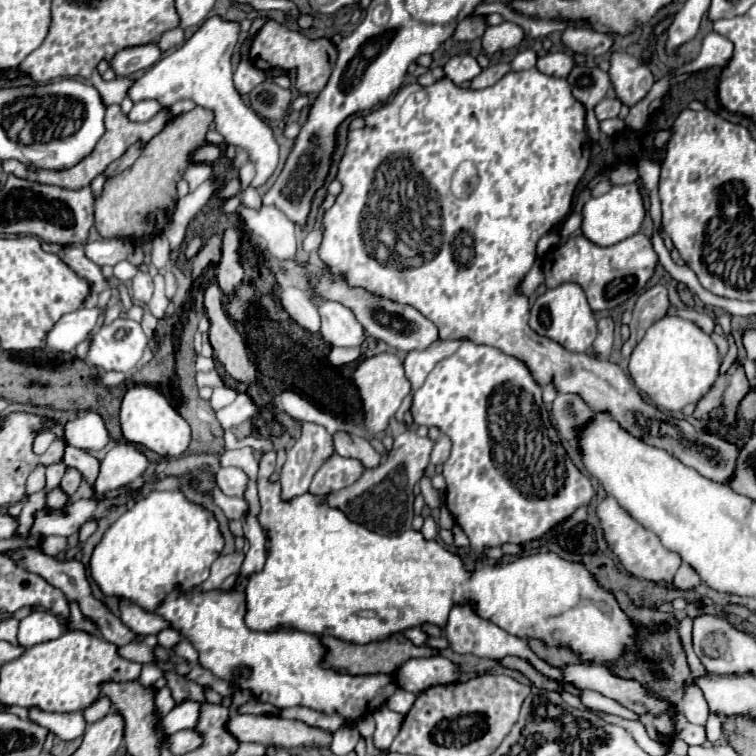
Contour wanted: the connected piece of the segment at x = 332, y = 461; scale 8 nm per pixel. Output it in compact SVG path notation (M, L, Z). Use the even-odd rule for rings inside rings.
M332 455L314 475L310 491L312 493L334 493L348 485L352 485L360 475L364 467L356 459L344 459L340 455Z

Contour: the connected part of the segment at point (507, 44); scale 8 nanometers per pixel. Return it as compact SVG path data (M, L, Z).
M504 21L496 27L488 27L484 37L482 37L482 47L486 53L496 53L502 49L510 49L516 47L524 37L524 31L520 25Z

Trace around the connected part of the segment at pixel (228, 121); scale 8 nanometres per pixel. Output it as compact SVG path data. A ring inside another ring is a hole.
M208 17L202 27L176 51L164 55L146 73L134 79L128 87L128 97L138 103L144 99L156 99L160 105L170 107L180 99L192 99L196 105L214 111L216 131L226 139L226 143L248 151L250 161L256 163L254 187L262 185L276 169L278 145L274 141L272 129L242 101L232 83L232 53L240 39L240 23L222 17Z

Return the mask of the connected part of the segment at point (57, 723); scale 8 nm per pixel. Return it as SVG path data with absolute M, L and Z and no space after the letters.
M36 707L28 709L30 719L46 729L50 729L54 735L58 735L62 741L72 741L84 735L86 731L86 721L80 711L74 713L44 713L38 711Z

